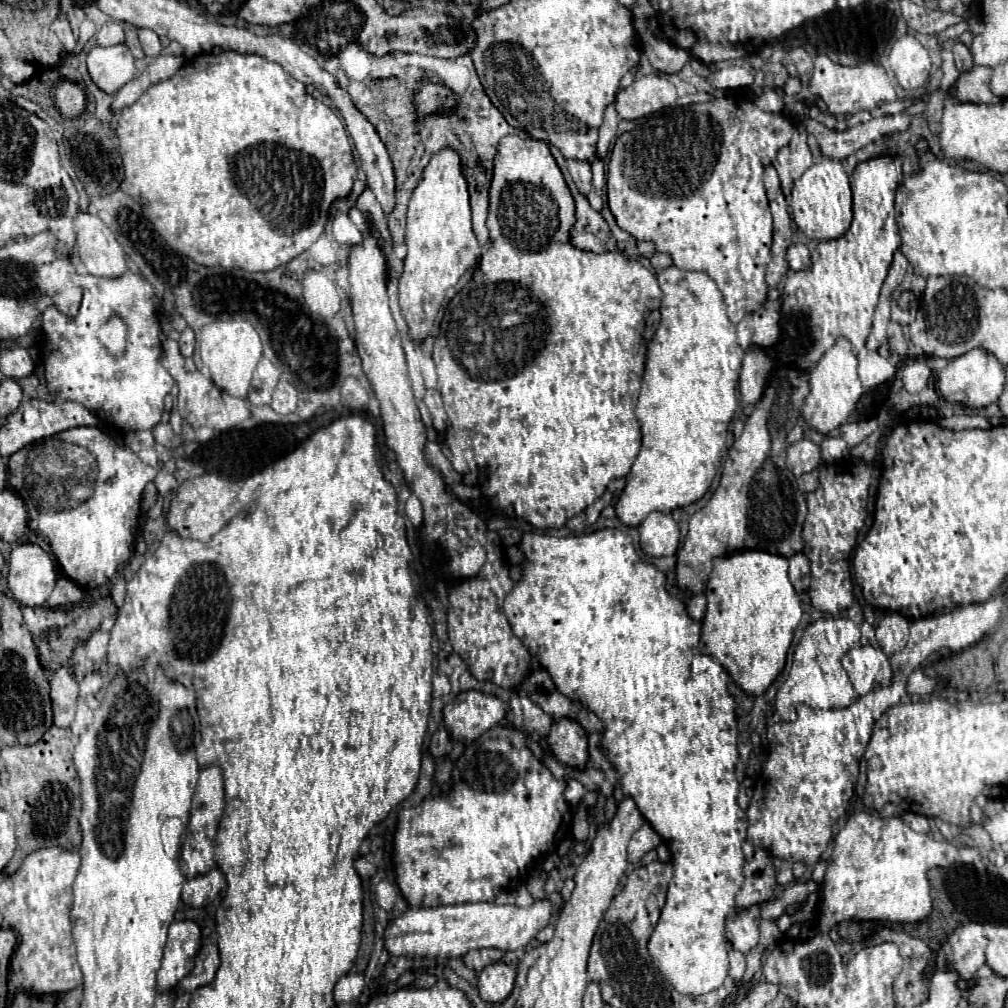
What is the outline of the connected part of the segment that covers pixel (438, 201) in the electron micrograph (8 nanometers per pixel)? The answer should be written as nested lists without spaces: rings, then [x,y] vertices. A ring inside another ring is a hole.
[[[441,149],[423,171],[423,179],[409,199],[405,245],[407,257],[399,277],[399,307],[407,321],[411,341],[423,343],[433,327],[447,289],[455,287],[459,277],[481,257],[481,245],[471,229],[467,181],[455,151]]]

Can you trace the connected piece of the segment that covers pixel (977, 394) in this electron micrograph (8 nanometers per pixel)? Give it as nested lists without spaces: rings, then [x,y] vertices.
[[[973,349],[957,359],[951,359],[943,371],[937,375],[937,391],[943,395],[949,403],[961,403],[971,409],[981,409],[999,399],[1003,393],[1003,383],[1005,383],[1005,371],[1003,365],[987,351],[983,349]]]

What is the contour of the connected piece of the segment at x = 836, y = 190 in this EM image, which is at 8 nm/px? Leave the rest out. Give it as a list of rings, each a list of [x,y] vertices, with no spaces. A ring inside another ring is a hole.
[[[821,159],[819,163],[813,163],[795,181],[789,201],[793,207],[793,221],[809,239],[837,239],[850,228],[853,218],[851,183],[839,161]]]

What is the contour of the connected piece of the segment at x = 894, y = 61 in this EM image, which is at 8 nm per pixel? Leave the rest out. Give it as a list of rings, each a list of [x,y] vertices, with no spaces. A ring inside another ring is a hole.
[[[905,33],[893,43],[889,53],[889,65],[895,73],[897,83],[907,91],[917,91],[929,81],[929,53],[911,33]]]

